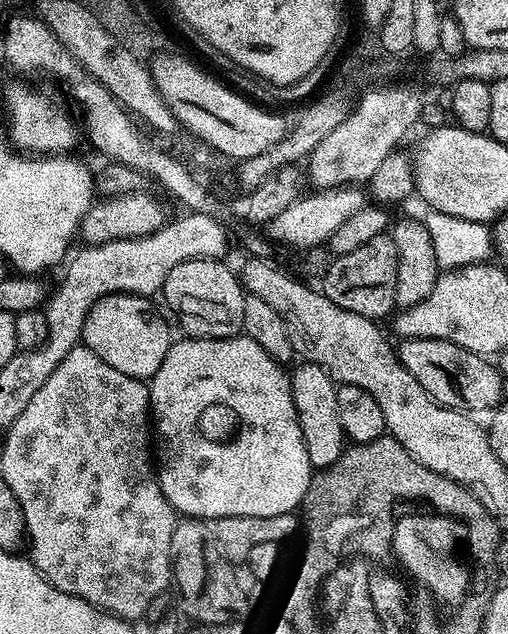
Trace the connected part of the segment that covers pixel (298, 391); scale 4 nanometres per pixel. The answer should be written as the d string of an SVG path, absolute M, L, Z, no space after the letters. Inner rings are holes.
M300 362L290 372L290 383L296 421L302 430L302 442L306 442L306 454L310 454L313 469L328 468L338 462L346 447L346 437L338 416L338 385L326 369L311 362Z

